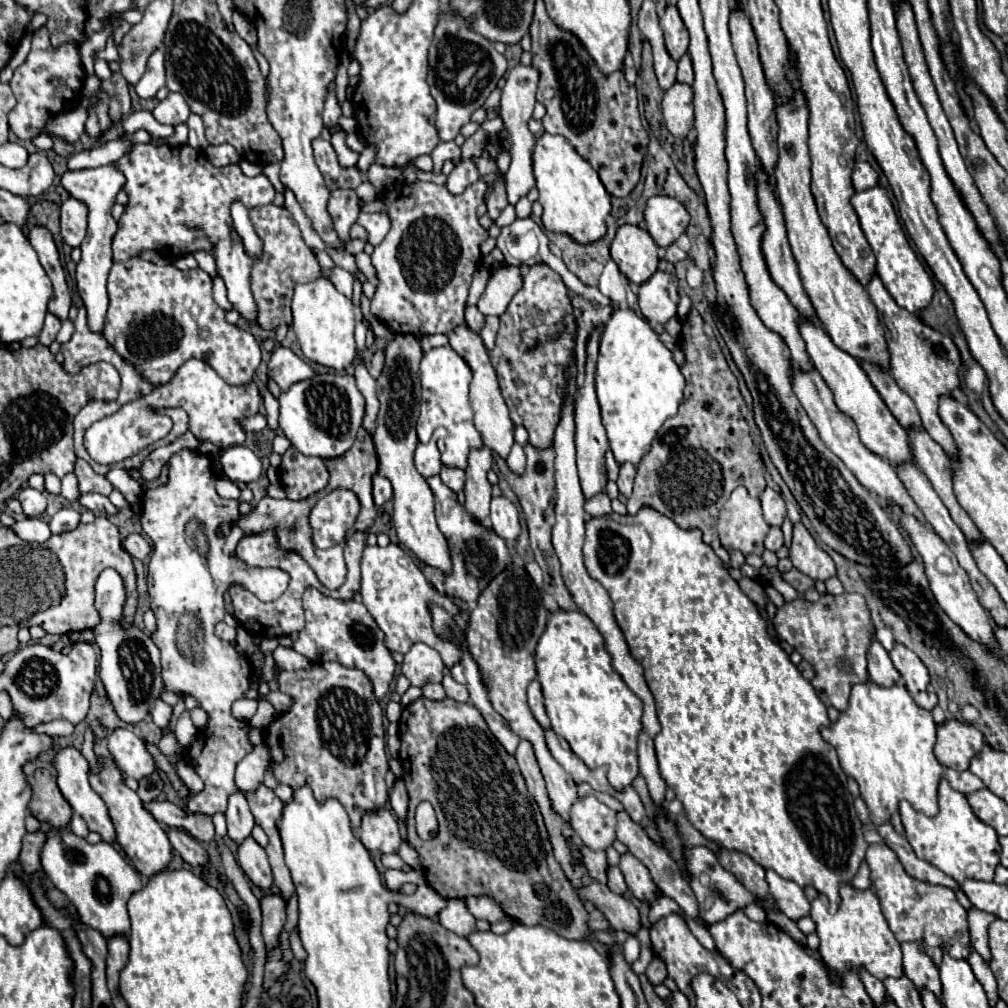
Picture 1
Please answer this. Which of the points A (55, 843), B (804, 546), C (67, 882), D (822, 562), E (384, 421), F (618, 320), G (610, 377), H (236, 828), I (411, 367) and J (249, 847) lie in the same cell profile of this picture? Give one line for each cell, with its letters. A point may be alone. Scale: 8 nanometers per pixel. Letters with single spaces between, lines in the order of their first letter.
A C
B D
E I
F G
H
J

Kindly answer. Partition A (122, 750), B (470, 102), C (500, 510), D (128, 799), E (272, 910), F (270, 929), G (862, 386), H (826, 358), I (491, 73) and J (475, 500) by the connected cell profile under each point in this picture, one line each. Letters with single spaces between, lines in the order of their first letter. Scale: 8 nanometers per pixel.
A
B I
C
D
E F
G H
J

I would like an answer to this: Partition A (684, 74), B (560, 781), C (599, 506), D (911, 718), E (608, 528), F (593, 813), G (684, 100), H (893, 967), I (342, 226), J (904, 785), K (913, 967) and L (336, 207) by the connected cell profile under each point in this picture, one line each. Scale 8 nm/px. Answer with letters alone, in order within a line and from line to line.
A
B
C
D J
E
F
G
H
I L
K

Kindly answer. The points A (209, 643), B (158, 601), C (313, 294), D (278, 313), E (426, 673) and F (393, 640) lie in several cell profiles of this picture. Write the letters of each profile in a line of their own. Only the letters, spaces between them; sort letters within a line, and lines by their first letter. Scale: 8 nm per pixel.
A B
C
D
E
F

